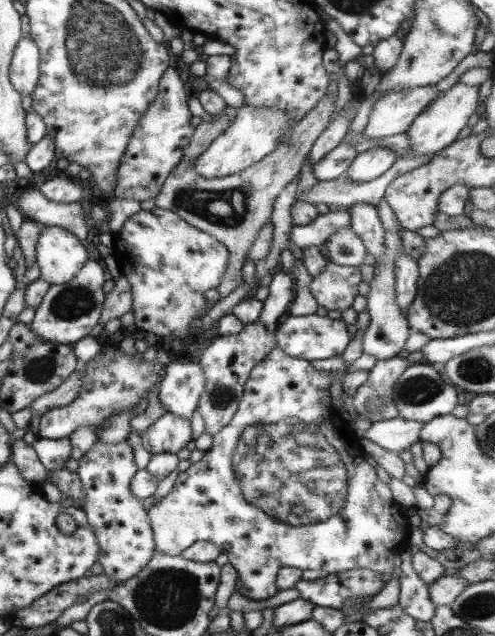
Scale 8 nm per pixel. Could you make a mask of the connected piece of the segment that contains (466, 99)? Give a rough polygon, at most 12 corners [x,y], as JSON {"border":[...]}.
{"border":[[453,83],[405,131],[412,157],[456,140],[479,105],[476,85]]}

